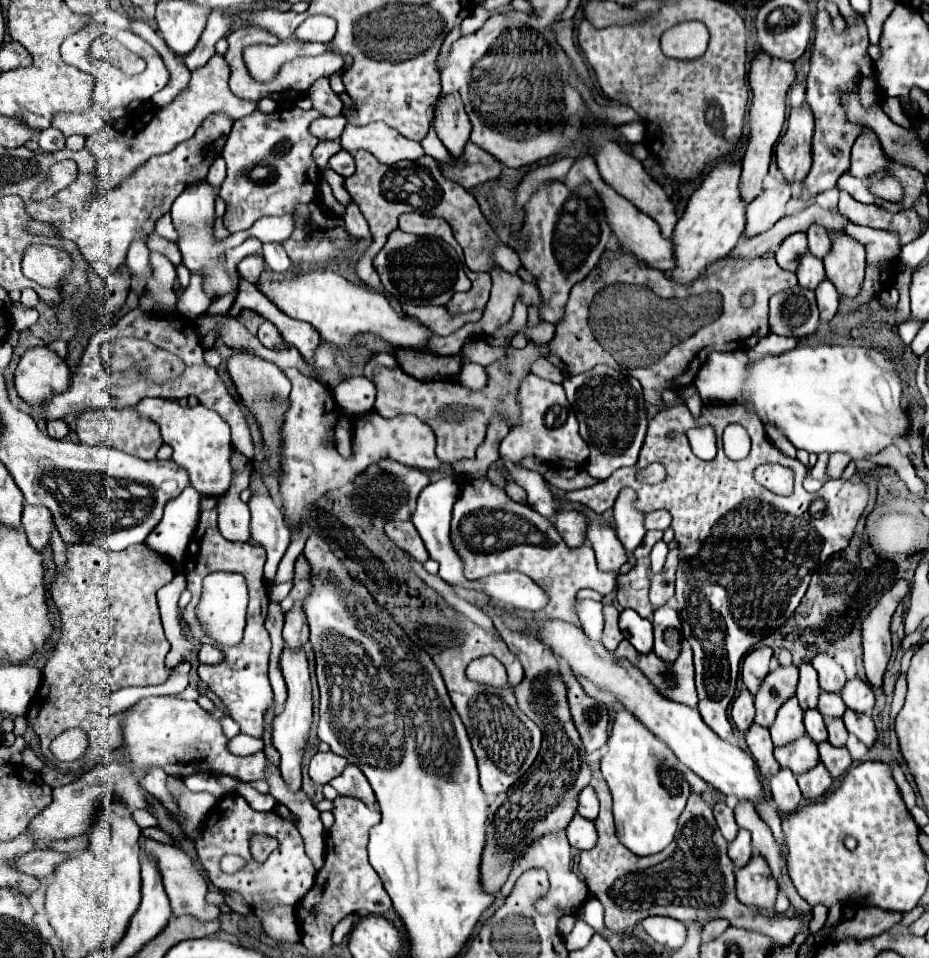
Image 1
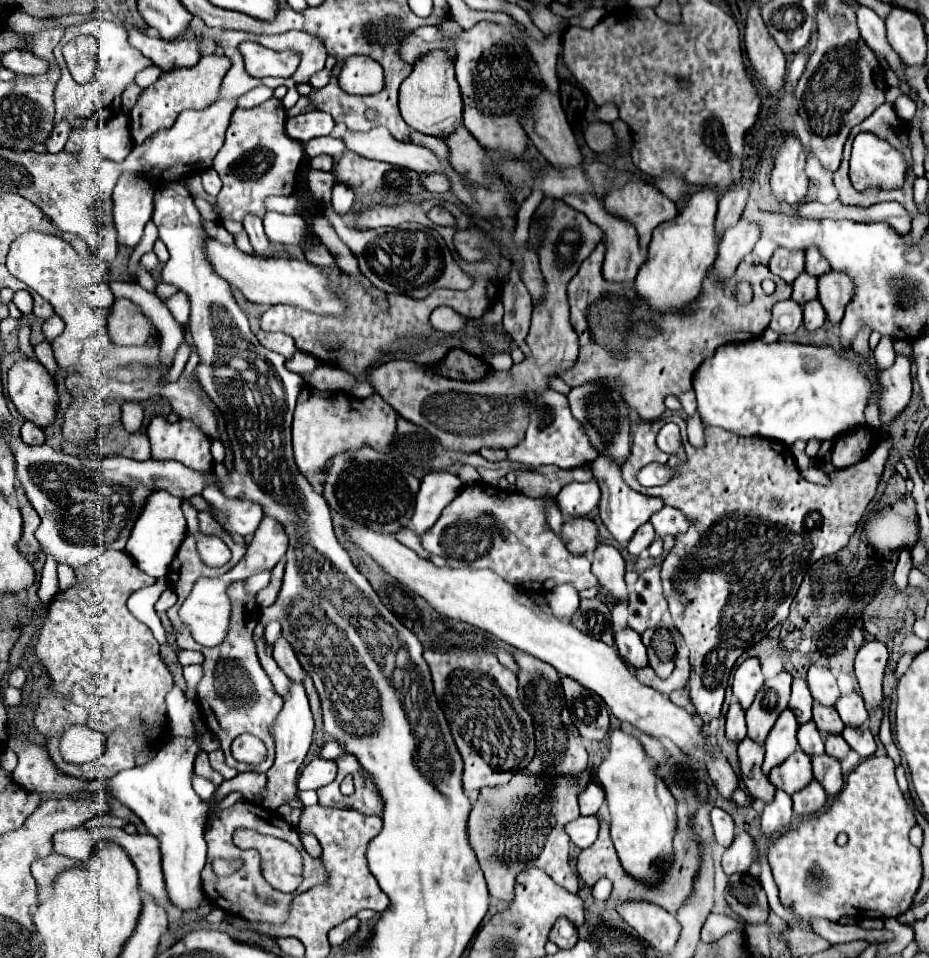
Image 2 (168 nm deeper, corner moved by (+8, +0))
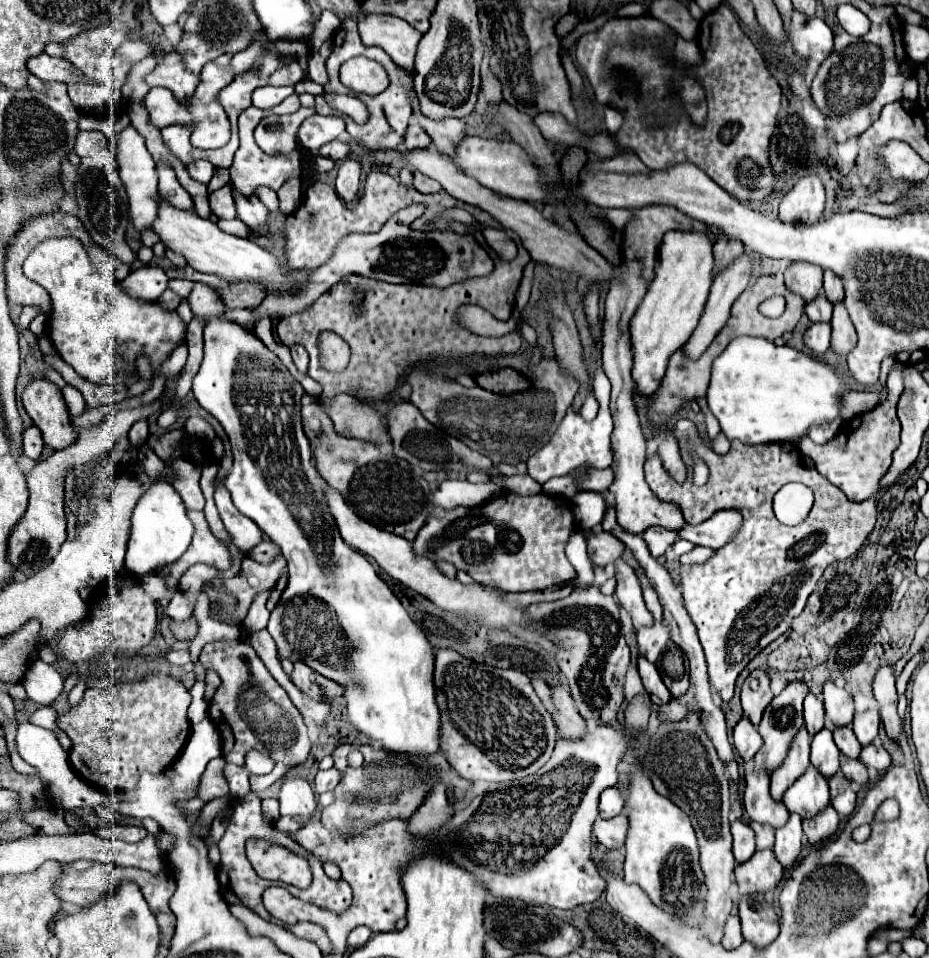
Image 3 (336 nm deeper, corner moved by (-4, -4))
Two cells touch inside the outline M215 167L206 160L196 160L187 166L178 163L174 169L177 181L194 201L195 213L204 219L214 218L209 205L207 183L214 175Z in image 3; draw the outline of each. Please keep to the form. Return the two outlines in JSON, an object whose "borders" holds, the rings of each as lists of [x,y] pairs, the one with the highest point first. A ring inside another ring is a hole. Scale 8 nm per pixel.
{"borders":[[[[196,160],[187,165],[187,171],[192,179],[207,184],[214,175],[215,167],[206,160]]],[[[178,163],[178,167],[174,169],[177,181],[181,187],[190,194],[194,201],[195,213],[204,219],[214,218],[211,207],[209,205],[209,193],[207,184],[199,183],[192,179],[187,171],[187,166]]]]}

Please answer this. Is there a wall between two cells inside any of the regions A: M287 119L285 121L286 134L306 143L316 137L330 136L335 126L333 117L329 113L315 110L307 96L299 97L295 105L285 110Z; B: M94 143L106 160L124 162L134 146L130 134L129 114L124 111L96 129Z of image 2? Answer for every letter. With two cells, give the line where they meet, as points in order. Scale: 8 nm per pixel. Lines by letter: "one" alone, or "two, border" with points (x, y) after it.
A: two, border (314, 109), (300, 113), (287, 117)
B: one

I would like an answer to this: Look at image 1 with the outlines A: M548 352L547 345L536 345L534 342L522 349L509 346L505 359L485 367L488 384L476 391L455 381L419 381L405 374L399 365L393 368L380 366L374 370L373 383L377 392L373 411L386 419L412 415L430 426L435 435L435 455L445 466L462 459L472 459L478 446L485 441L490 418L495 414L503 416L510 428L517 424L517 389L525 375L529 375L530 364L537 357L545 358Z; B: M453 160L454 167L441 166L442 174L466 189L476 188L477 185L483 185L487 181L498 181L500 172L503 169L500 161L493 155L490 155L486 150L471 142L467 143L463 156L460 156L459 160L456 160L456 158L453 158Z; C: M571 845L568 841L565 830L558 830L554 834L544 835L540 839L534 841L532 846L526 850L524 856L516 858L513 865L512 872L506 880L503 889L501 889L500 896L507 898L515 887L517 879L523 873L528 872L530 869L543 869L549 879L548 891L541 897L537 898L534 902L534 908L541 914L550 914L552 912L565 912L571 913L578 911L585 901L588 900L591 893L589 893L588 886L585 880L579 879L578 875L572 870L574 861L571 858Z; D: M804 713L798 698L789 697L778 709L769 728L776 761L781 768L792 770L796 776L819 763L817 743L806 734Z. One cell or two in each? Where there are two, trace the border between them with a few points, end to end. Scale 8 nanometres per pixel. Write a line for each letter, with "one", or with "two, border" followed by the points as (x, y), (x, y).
A: one
B: one
C: one
D: two, border (805, 734), (785, 744), (775, 746)

